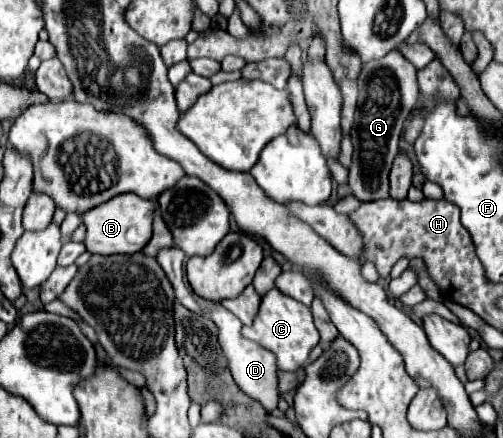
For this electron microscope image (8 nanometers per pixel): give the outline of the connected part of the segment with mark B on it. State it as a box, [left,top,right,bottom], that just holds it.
[82,193,154,255]

